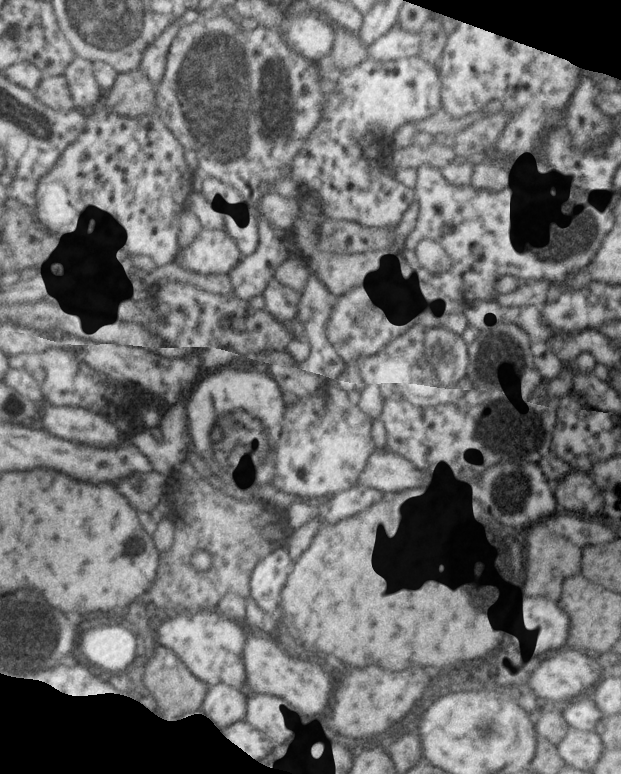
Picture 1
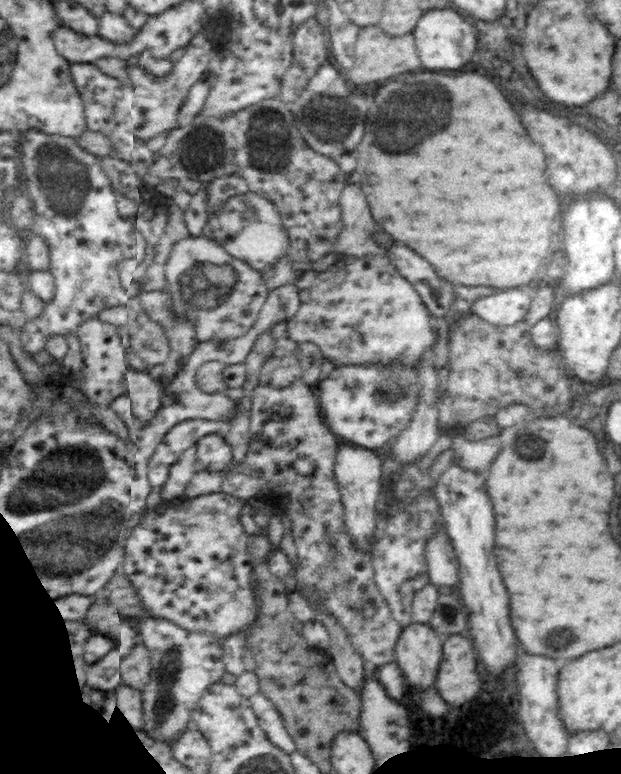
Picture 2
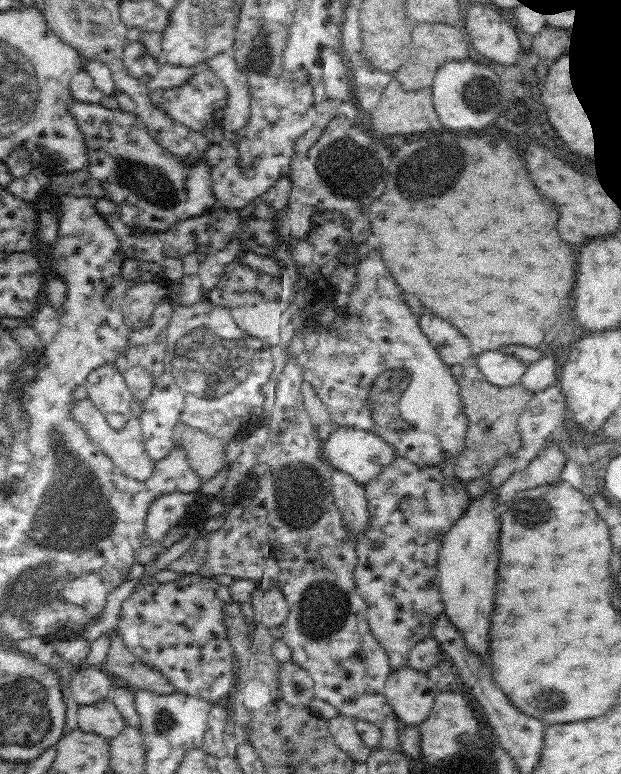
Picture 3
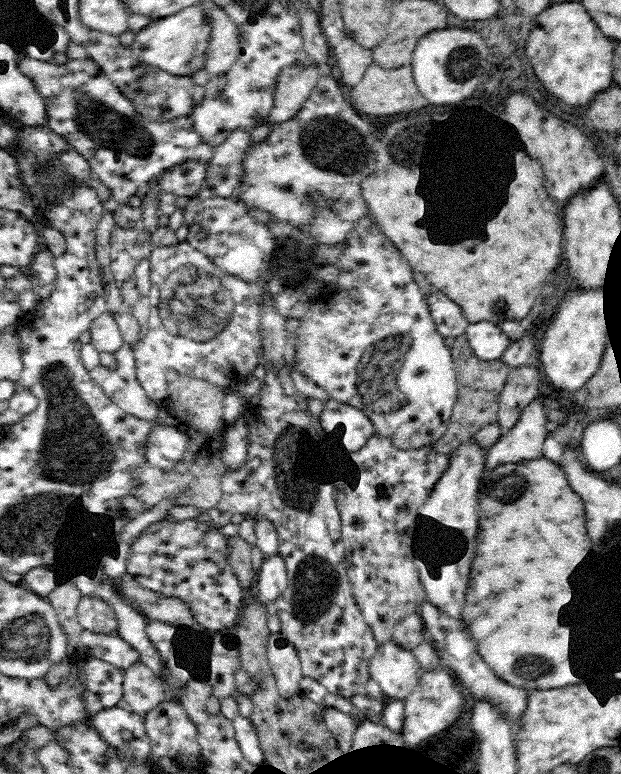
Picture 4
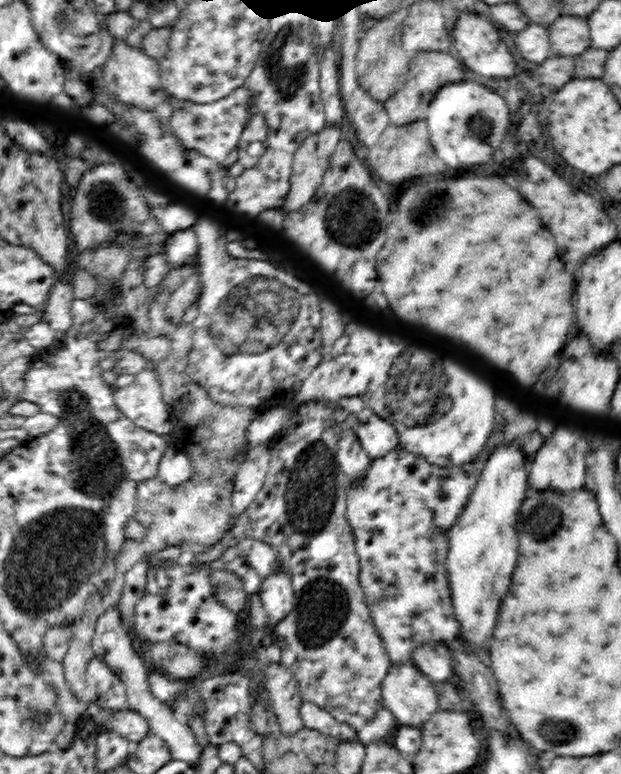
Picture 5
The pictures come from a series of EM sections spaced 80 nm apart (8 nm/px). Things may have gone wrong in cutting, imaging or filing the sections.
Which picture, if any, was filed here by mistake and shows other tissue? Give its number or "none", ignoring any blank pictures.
none

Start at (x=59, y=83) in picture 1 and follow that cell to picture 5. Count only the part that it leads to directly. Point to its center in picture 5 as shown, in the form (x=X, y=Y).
(x=148, y=756)

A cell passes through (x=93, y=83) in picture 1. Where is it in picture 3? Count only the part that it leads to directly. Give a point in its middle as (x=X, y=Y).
(x=102, y=718)

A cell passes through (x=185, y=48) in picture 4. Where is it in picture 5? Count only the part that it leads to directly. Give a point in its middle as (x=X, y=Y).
(x=215, y=128)

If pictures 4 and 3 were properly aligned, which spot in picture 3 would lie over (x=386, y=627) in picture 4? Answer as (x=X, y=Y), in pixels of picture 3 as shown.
(x=404, y=649)

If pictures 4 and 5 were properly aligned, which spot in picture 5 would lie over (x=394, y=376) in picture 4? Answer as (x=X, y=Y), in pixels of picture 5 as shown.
(x=425, y=382)

